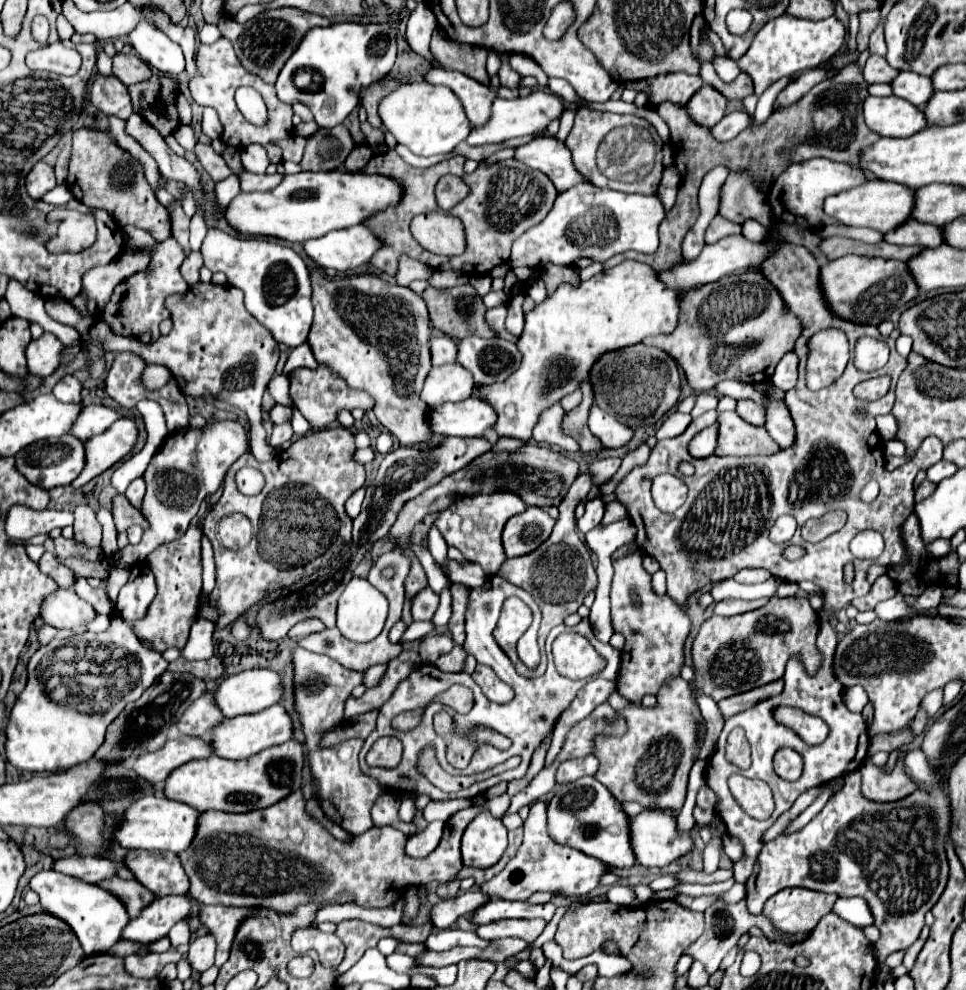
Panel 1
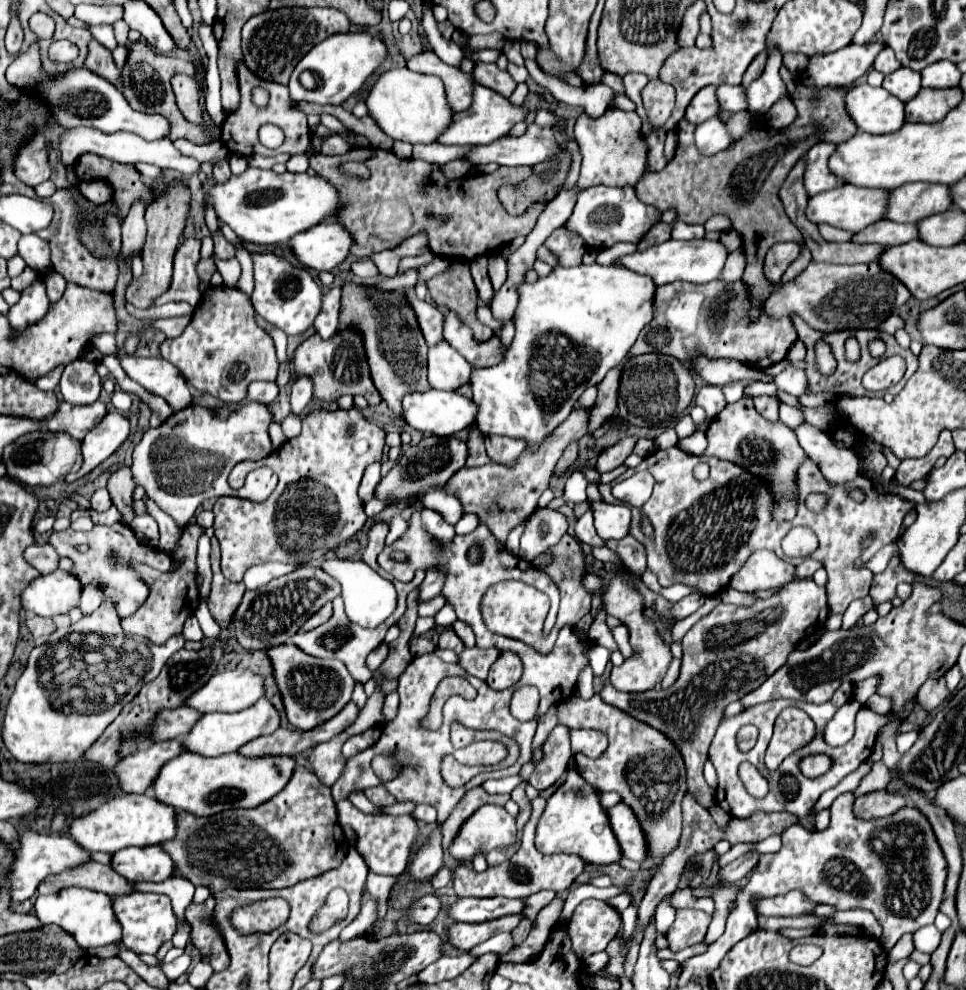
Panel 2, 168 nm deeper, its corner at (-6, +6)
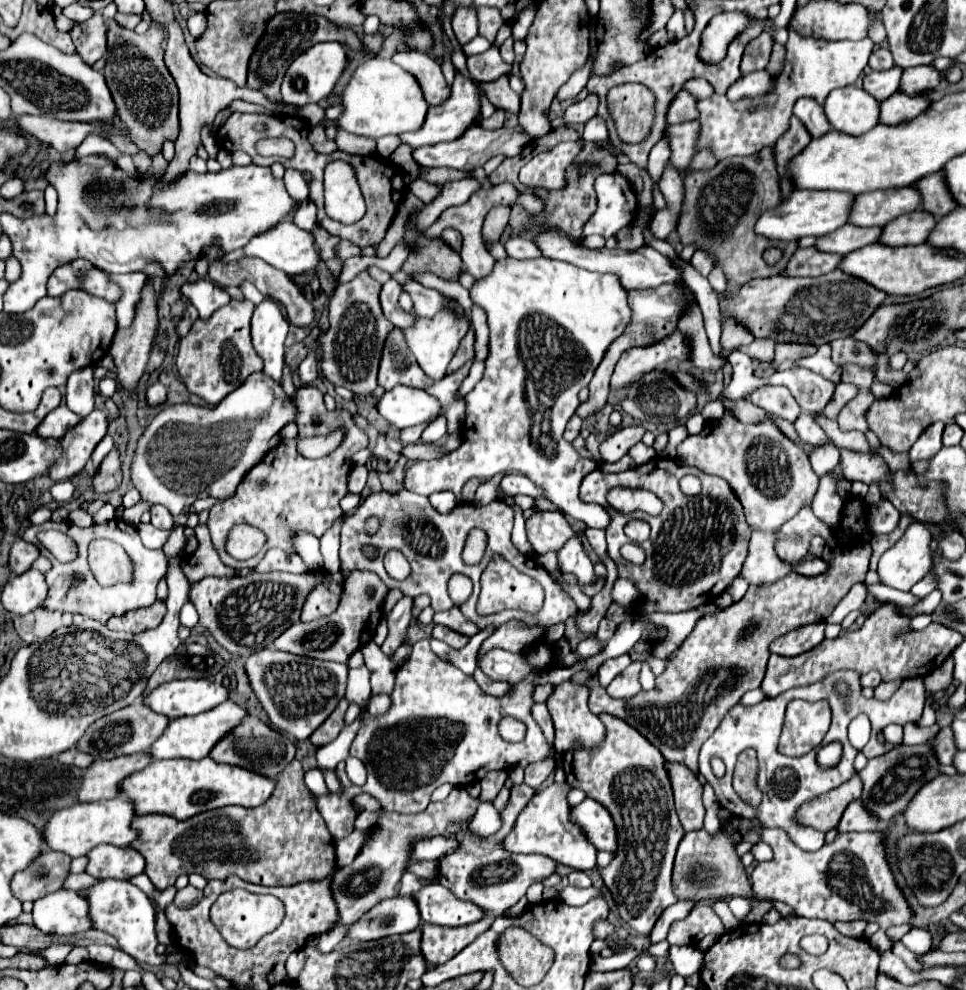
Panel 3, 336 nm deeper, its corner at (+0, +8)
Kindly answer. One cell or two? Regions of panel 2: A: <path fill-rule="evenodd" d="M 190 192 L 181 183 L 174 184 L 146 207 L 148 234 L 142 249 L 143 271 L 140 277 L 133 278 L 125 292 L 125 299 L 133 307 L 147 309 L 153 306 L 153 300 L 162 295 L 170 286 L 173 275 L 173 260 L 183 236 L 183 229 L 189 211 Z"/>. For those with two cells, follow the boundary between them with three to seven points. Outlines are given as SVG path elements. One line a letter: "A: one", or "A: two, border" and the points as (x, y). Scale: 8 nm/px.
A: one

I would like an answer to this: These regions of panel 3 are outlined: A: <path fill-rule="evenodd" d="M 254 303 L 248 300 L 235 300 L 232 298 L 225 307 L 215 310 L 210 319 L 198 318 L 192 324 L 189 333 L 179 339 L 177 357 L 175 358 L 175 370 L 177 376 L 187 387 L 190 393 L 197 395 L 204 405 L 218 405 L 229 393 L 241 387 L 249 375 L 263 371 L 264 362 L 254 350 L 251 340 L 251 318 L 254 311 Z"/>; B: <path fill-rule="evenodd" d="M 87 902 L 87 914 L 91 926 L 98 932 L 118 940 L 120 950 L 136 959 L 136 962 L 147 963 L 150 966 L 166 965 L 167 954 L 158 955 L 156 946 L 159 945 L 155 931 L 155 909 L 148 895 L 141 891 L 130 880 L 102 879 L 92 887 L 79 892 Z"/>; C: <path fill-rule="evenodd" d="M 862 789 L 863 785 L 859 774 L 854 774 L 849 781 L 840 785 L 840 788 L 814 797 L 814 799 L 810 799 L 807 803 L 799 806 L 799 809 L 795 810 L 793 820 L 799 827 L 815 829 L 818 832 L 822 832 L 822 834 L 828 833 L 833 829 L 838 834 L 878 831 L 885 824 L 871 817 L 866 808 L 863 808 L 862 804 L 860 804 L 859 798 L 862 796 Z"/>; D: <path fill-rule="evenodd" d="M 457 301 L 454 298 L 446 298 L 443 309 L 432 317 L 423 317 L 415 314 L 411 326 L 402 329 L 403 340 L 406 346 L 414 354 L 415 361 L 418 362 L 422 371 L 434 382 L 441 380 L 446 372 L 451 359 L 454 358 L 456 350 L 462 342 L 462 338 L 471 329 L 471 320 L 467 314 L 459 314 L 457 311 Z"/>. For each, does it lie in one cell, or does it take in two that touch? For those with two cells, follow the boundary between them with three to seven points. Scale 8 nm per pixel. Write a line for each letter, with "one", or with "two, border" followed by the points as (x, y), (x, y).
A: one
B: one
C: two, border (858, 800), (852, 801), (845, 808), (839, 818), (836, 829)
D: one

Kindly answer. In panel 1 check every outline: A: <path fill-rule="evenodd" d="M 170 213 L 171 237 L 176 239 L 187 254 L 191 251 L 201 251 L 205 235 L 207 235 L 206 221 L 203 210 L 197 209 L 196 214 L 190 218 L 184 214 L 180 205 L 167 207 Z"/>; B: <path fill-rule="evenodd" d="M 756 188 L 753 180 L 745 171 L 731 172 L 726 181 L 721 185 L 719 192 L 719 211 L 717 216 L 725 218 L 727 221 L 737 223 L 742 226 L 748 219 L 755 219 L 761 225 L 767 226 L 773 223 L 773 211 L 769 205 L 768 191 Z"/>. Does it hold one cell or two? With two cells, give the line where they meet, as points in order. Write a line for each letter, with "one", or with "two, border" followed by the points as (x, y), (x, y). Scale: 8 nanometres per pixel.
A: two, border (191, 218), (188, 226), (188, 245), (191, 250)
B: one

